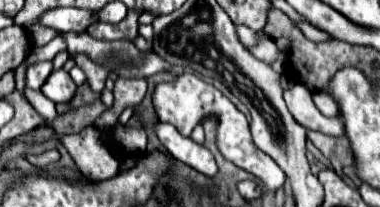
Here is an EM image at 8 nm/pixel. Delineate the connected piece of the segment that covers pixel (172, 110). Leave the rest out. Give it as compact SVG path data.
M180 75L176 81L172 83L160 83L154 89L154 111L158 115L158 119L162 123L170 123L178 129L180 135L190 137L192 127L196 127L208 113L216 115L220 125L218 125L218 149L220 153L232 161L234 165L246 169L248 173L260 177L264 181L266 187L270 187L272 191L276 191L278 187L284 185L284 171L274 163L272 157L268 157L264 151L260 151L254 143L252 143L252 135L250 135L250 125L246 121L246 117L232 105L230 99L226 99L214 85L204 83L202 79L198 79L196 75Z

